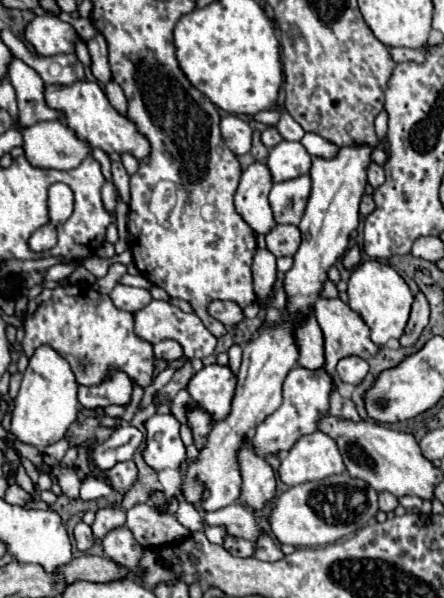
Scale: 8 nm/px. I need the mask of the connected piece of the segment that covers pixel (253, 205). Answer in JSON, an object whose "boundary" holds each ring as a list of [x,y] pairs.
{"boundary":[[[256,162],[242,172],[240,186],[234,194],[236,212],[256,234],[268,234],[276,226],[268,202],[270,188],[272,188],[272,176],[266,164]]]}

